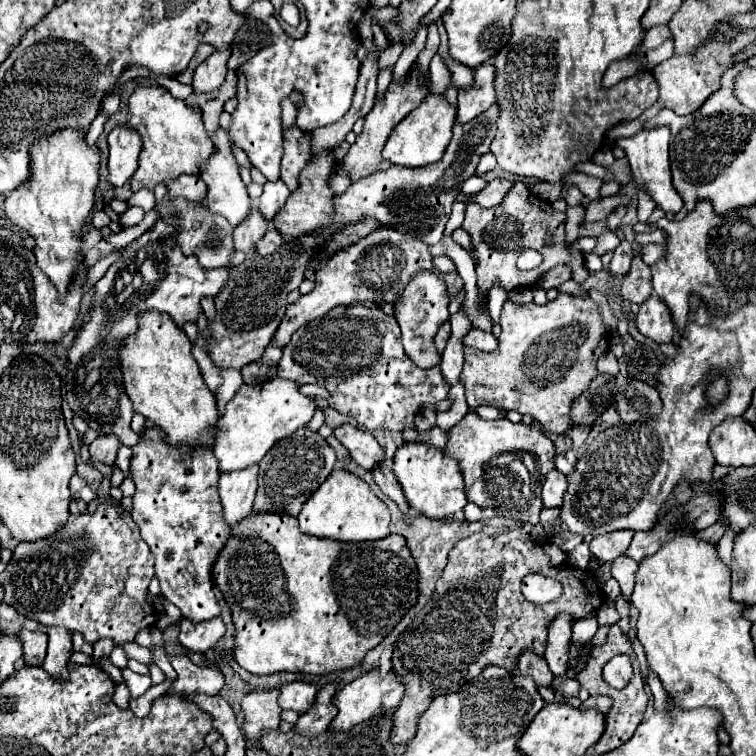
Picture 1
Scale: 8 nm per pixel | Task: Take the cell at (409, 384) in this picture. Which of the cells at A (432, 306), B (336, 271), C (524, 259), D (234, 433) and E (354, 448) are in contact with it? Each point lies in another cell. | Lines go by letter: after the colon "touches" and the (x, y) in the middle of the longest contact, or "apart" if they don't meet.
A: touches (414, 362)
B: touches (326, 313)
C: apart
D: touches (289, 379)
E: touches (365, 429)

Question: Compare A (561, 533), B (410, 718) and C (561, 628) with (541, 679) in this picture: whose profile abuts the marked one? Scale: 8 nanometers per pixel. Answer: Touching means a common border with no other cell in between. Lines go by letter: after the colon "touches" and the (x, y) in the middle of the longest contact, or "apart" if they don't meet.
A: apart
B: touches (529, 650)
C: touches (548, 665)

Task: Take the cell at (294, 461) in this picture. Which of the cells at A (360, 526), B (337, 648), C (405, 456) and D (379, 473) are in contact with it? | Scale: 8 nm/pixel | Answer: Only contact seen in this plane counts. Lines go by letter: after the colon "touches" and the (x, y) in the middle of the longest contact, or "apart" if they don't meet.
A: touches (314, 490)
B: touches (275, 512)
C: apart
D: apart

